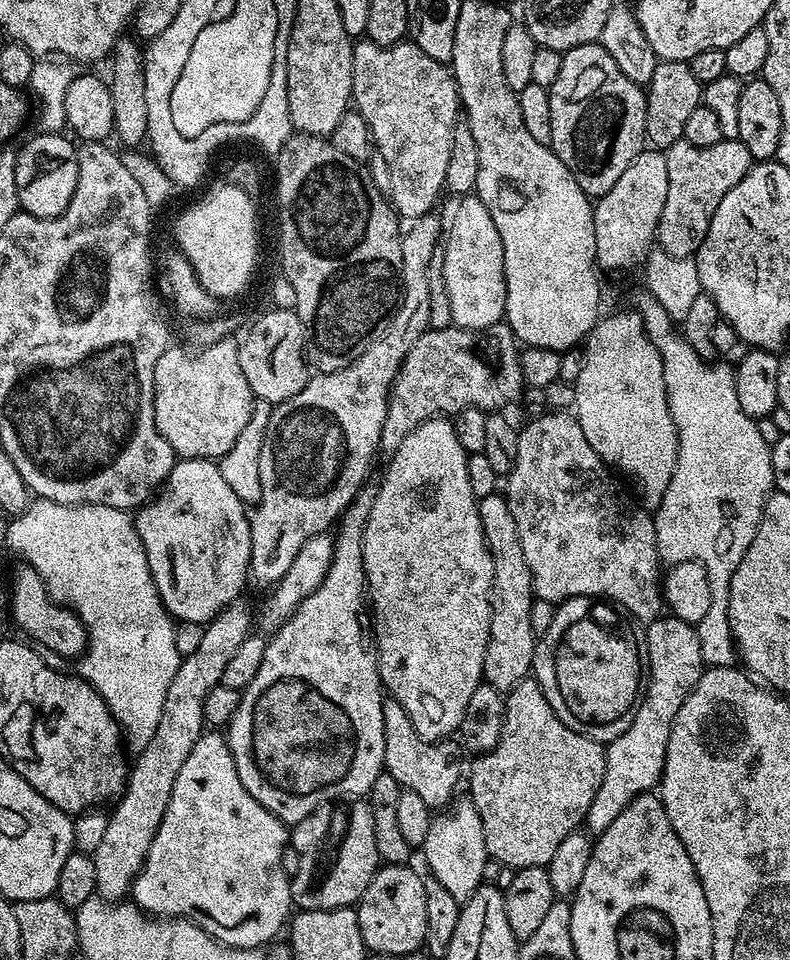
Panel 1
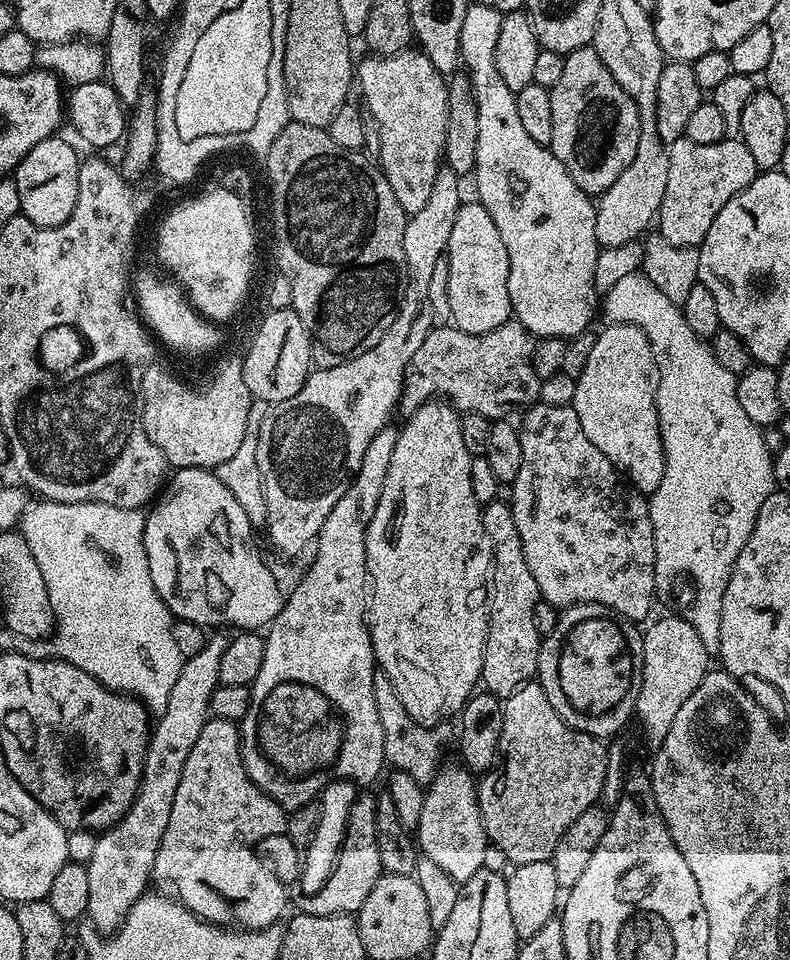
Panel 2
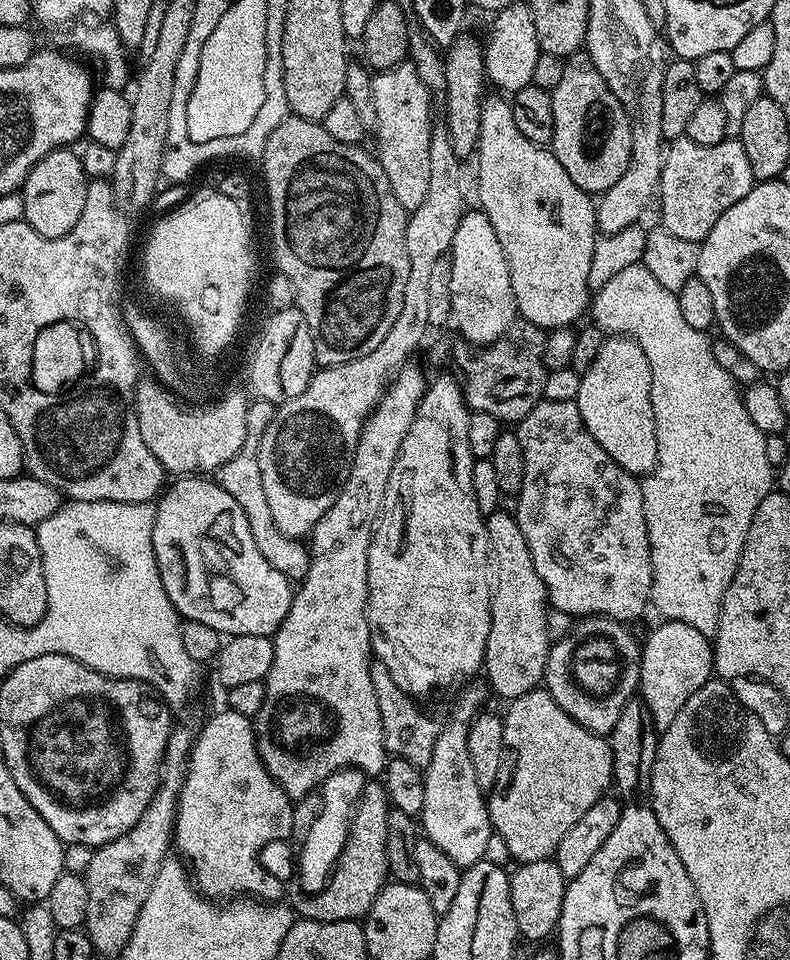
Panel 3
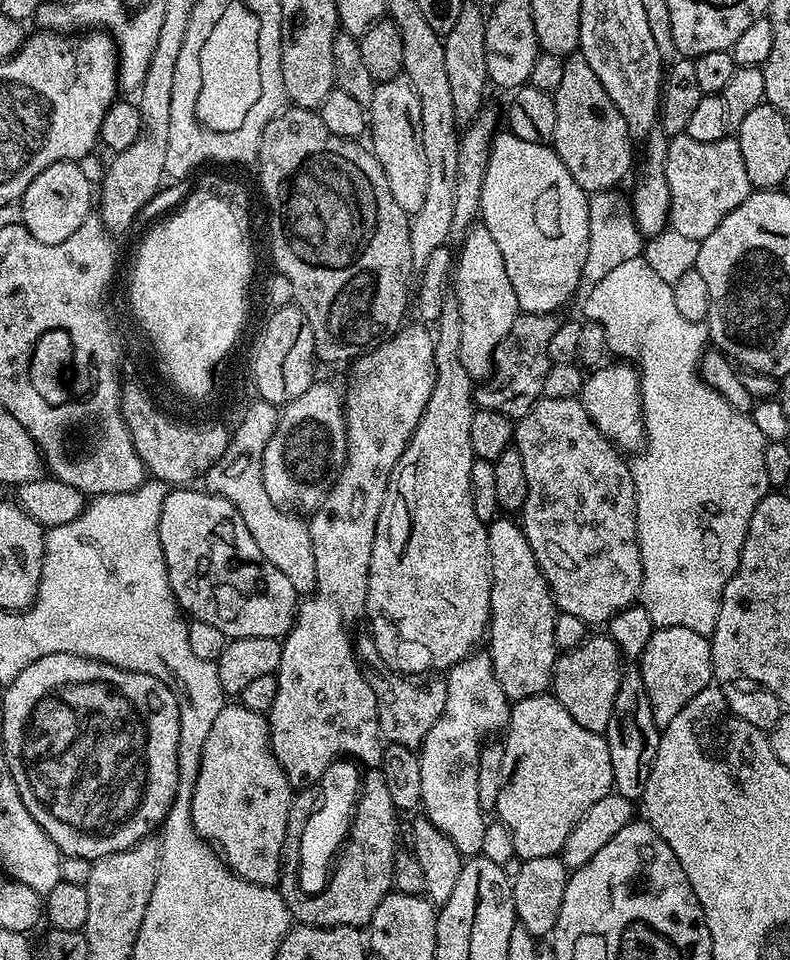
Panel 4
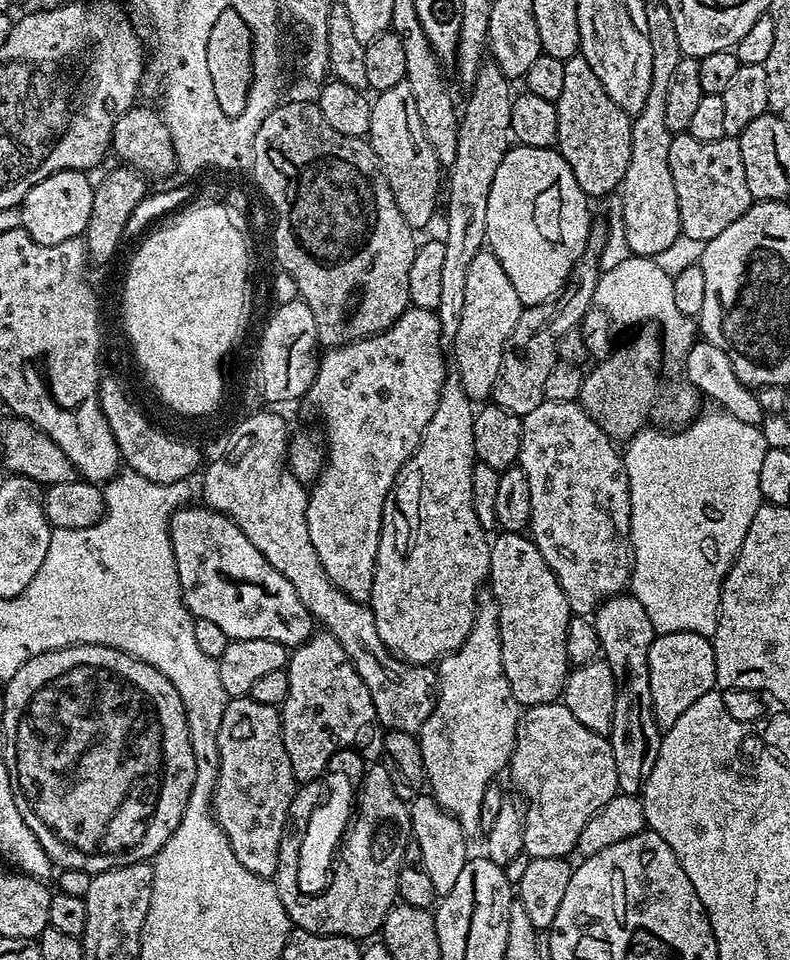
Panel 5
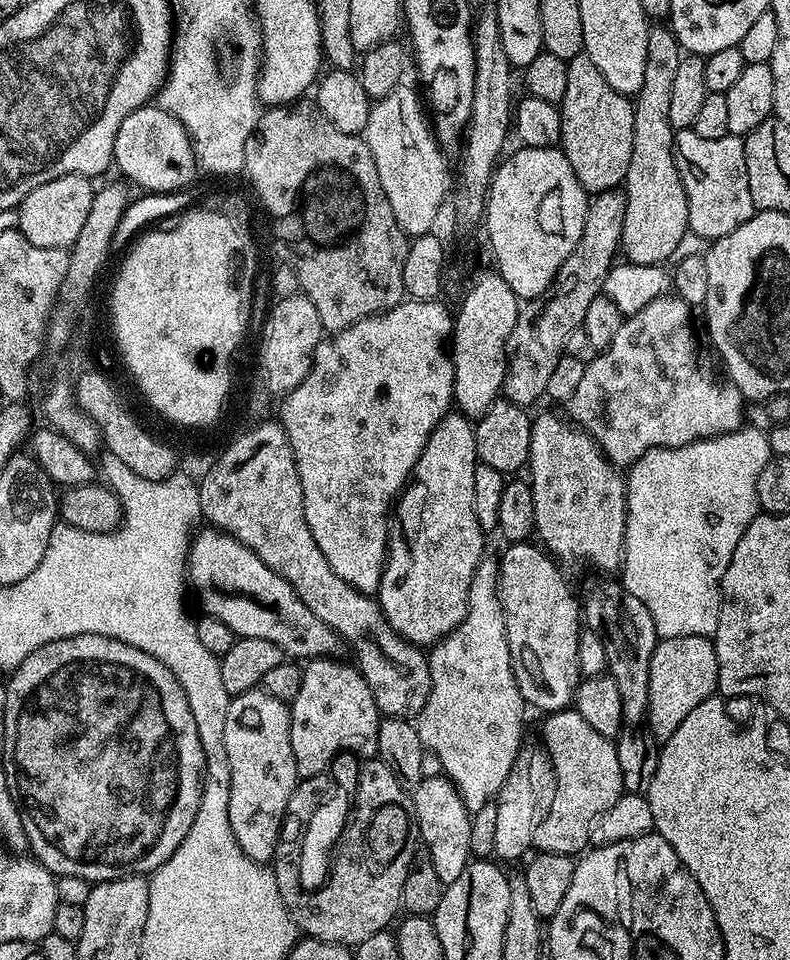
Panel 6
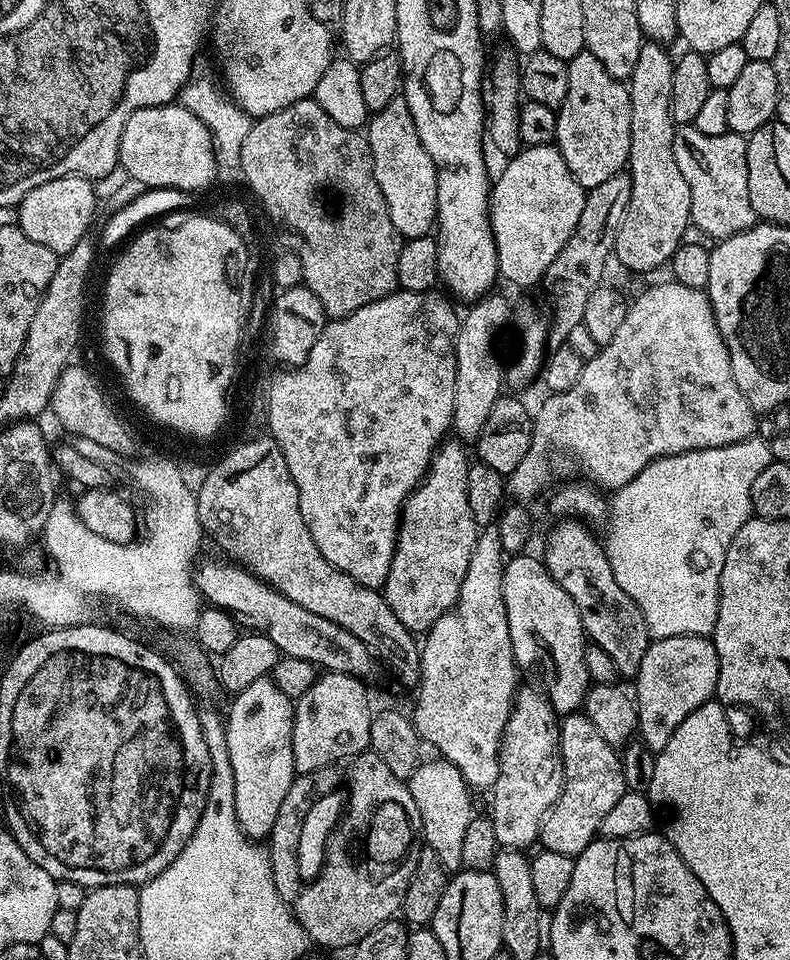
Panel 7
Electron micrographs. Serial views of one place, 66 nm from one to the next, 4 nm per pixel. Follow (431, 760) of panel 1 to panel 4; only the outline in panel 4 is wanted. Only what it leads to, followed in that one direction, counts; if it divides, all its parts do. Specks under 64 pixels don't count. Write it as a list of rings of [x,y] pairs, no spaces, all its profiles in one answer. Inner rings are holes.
[[[357,635],[354,647],[357,657],[367,665],[364,668],[364,677],[366,682],[370,682],[370,690],[374,690],[381,737],[388,744],[401,744],[413,750],[419,749],[426,734],[430,734],[434,722],[442,718],[442,710],[446,710],[446,679],[424,678],[419,684],[416,681],[419,679],[411,675],[392,671],[385,666],[383,658],[378,654],[378,646],[374,646],[371,635]]]

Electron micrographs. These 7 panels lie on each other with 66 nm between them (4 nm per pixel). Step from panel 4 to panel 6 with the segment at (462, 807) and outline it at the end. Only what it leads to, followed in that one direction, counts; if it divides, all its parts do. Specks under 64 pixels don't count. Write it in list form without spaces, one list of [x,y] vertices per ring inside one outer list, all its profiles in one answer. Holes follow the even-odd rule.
[[[485,555],[478,562],[474,578],[470,578],[466,616],[449,636],[431,645],[427,658],[430,666],[430,698],[426,698],[426,706],[414,720],[418,738],[431,755],[432,752],[436,755],[436,760],[440,763],[439,771],[458,790],[469,813],[477,812],[482,810],[482,806],[495,801],[514,766],[522,747],[520,723],[523,722],[526,711],[518,682],[514,678],[514,670],[510,666],[506,618],[502,614],[500,601],[500,561],[495,555]]]

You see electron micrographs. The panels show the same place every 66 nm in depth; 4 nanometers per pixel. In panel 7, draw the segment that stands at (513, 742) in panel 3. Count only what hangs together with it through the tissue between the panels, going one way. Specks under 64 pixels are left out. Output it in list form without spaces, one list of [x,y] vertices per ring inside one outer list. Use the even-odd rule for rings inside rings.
[[[582,714],[565,716],[559,721],[560,757],[564,767],[564,789],[549,810],[540,827],[539,847],[546,852],[557,852],[570,857],[579,856],[586,846],[597,839],[602,818],[622,798],[626,791],[626,769],[613,745],[607,744]]]

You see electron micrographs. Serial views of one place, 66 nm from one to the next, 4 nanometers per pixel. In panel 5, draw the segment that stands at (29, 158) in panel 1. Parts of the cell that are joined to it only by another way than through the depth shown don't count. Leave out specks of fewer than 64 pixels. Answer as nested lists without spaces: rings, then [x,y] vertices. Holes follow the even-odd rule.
[[[66,170],[58,174],[50,174],[50,178],[42,178],[25,194],[18,207],[20,210],[20,227],[34,242],[42,246],[54,246],[58,242],[66,242],[83,237],[90,222],[90,206],[94,206],[93,181],[87,180],[84,172]]]

